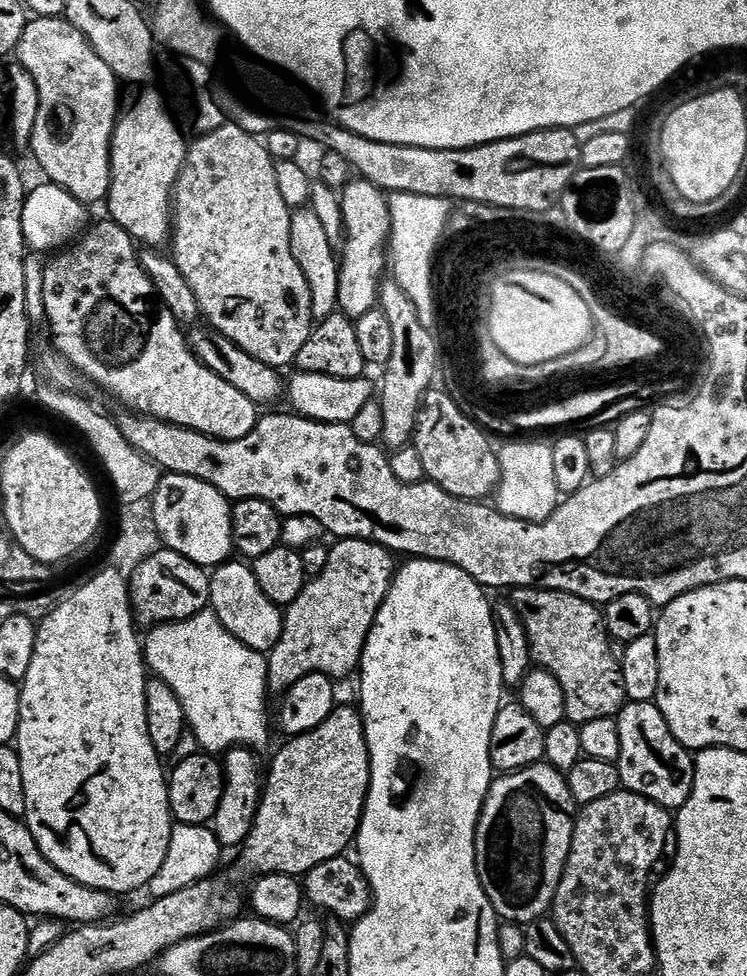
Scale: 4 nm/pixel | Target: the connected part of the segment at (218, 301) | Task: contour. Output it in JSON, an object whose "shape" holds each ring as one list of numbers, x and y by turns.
{"shape":[[226,122,218,130,196,136,193,141,188,144,188,156,172,190,170,255,178,270,182,270,182,278,190,282,203,319,246,350,246,354,258,358,258,362,284,370,310,338,314,317,306,274,298,270,298,262,294,262,290,250,293,209,286,206,278,190,276,161,270,158,261,137,252,136,235,122]]}

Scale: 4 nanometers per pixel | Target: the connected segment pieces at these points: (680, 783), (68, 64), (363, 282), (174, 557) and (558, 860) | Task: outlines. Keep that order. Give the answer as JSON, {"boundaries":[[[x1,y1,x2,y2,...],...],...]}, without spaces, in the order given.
{"boundaries":[[[628,702,615,721,618,738,622,738,618,761,621,785,642,798,650,798,650,802,663,808,681,808,692,793,696,761,693,753,681,746,674,734,670,734,670,726,666,726,662,710,655,702]],[[42,16,39,18,29,19,26,30,20,39,20,47,18,49,18,57,20,56,20,64,25,73,32,77,32,81,38,86,38,98,40,105,38,106,38,118,34,118,34,126,32,127,32,135,30,137,30,145,32,144,32,152,36,155,36,160,40,163,40,168,45,172,47,179,64,188,85,206,92,206,105,199,108,194,108,187,112,185,112,131,116,128,118,119,118,108,116,112,116,87,118,81,116,75,110,70,110,66,106,66,106,62,102,62,102,58,98,58,98,54,90,46,90,42,86,42,86,38,80,31,73,26,68,20,60,16]],[[359,178,344,185,340,205,346,229,346,243,338,256,338,308,355,322,362,314,373,311,380,298,380,285,385,275,383,272,386,272,386,257,389,255,390,210,388,196,375,188,369,180]],[[164,546,158,554,146,558,138,570,130,573,130,595,132,615,137,625,173,624,197,616,209,607,212,598,210,576,199,564,187,560,181,552,173,552]],[[547,762,531,764,530,767,523,768,521,772,500,774,493,779,492,788,488,791,487,798,484,799,484,805,480,811,480,821,476,827,476,869,482,882,482,890,486,890,486,898,490,898,496,915,501,921,527,926,534,923,540,917,543,917,551,909,552,899,556,896,560,879,564,873,564,864,568,860,568,855,572,849,572,835,574,834,574,826,576,825,577,812,578,805,576,799,570,794,570,786,568,785,565,773,554,770]]]}

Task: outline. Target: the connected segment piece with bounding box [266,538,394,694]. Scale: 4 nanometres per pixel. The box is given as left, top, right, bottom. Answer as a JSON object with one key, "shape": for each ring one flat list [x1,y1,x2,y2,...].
{"shape":[[344,538,336,544,333,543,331,550,330,562,326,562,326,570,322,570,320,576,311,577,305,583,302,594,298,594,293,604,287,605,284,612,282,638,278,638,278,646,274,646,272,651,267,653,268,687,273,693,287,692,311,672,339,678,339,676,348,676,351,672,353,675,360,667,360,659,364,653,368,635,392,585,394,556,381,544,374,544,370,540]]}

